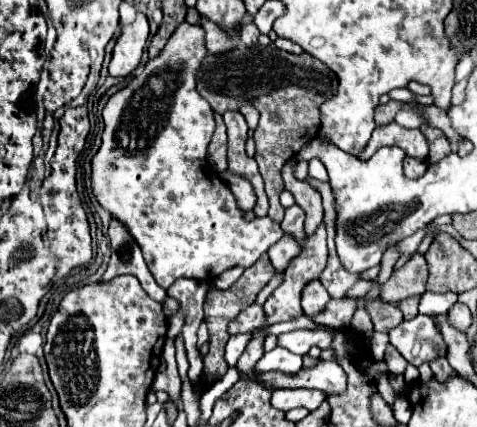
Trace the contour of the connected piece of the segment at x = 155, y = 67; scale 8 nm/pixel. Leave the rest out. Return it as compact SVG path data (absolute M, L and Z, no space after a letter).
M182 22L168 38L164 50L148 60L144 70L106 102L102 110L106 124L102 146L92 160L94 196L136 238L150 274L162 288L172 286L176 278L214 282L228 268L248 268L282 238L280 226L268 216L252 222L244 220L234 194L206 160L214 132L214 112L196 92L196 70L204 56L204 28Z

